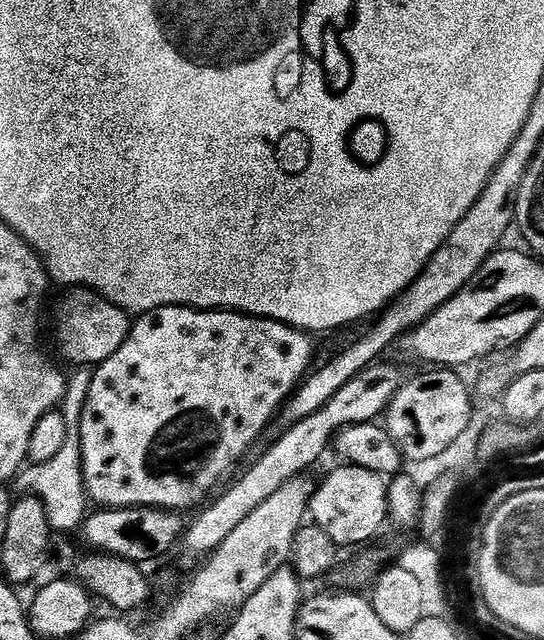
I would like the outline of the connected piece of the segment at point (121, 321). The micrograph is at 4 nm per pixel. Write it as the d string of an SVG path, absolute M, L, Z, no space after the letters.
M73 287L60 303L60 312L56 315L56 343L60 351L76 363L77 368L91 367L104 363L128 340L132 331L133 320L129 312L123 311L108 299L103 299L96 291L88 287Z

